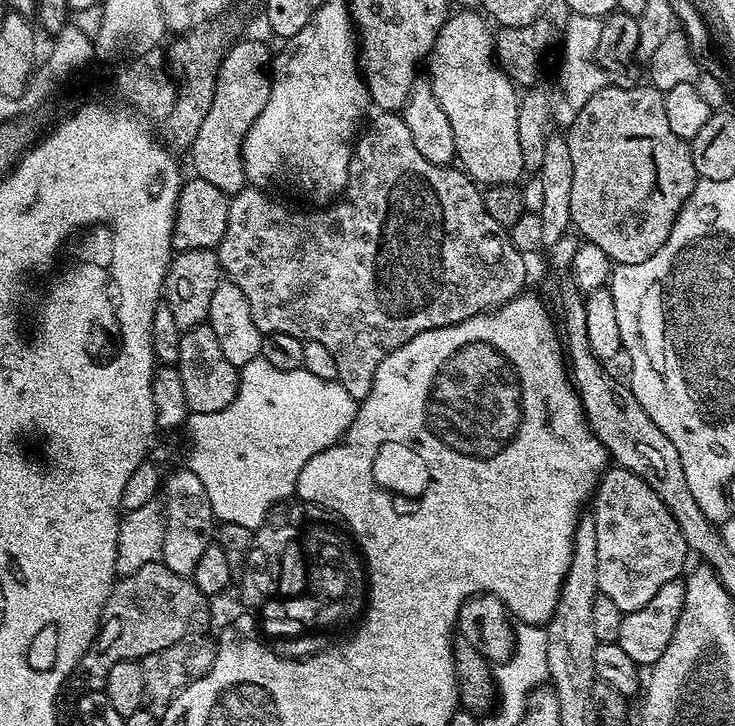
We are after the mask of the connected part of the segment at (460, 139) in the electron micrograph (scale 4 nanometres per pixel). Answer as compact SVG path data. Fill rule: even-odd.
M453 11L440 27L432 54L426 61L427 79L454 129L459 167L480 186L515 185L516 179L525 175L522 146L518 143L521 93L496 63L494 32L488 29L487 23L479 11Z

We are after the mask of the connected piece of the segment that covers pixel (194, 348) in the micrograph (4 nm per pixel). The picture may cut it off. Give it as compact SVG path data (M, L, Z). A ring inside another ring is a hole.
M205 322L187 329L181 335L178 346L178 362L174 365L182 378L182 390L186 390L186 402L192 412L214 414L226 410L238 394L240 373L237 368L222 354L222 345L214 330Z

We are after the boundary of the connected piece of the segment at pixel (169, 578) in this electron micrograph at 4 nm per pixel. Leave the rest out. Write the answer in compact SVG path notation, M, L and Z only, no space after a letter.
M162 562L142 566L134 574L121 576L112 585L112 593L100 615L100 629L86 654L76 665L74 680L84 690L103 689L110 666L119 660L141 661L158 650L189 635L188 623L196 615L208 612L209 601L200 595L198 586L187 576L174 574Z

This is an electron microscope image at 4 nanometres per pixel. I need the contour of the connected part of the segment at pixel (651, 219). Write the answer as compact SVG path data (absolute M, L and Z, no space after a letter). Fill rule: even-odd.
M641 82L634 88L614 88L607 86L598 90L596 94L581 109L574 112L572 125L566 131L566 139L570 146L570 162L574 162L574 183L570 185L570 218L571 227L587 243L598 246L598 250L603 250L613 265L617 264L637 264L646 262L659 248L666 242L678 214L683 210L684 204L690 198L690 194L696 189L697 174L694 170L694 158L689 141L678 138L674 130L670 130L670 122L666 119L666 102L664 93L659 92L647 82Z

